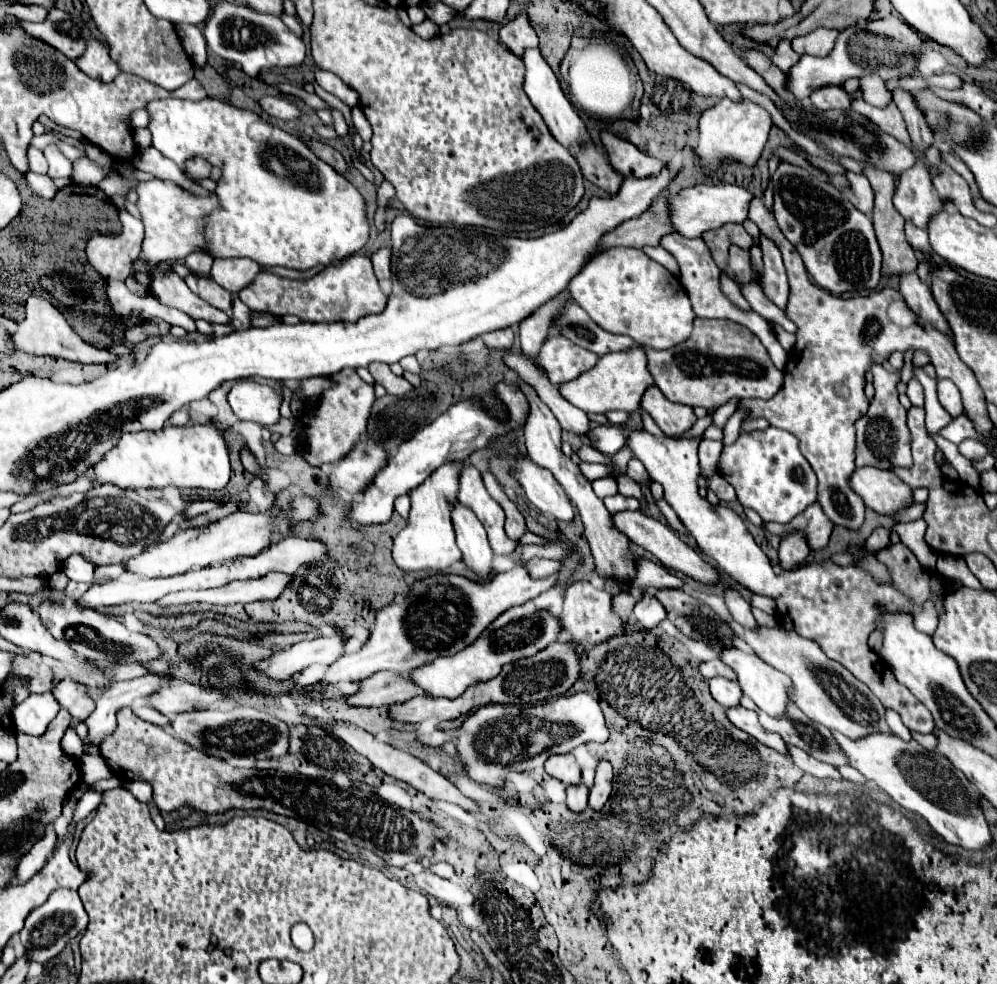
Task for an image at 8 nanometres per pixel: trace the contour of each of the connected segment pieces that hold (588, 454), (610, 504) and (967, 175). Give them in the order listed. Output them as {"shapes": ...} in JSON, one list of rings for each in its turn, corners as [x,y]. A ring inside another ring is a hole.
{"shapes":[[[[583,445],[576,454],[580,457],[583,462],[587,463],[602,463],[605,465],[611,464],[610,457],[600,453],[596,449],[588,445]]],[[[616,494],[612,498],[604,498],[604,504],[610,514],[618,514],[622,510],[638,510],[638,502],[634,498],[624,498],[622,494]]],[[[941,153],[941,157],[946,164],[948,164],[953,170],[955,170],[967,181],[972,193],[976,197],[981,197],[975,178],[967,166],[958,157],[956,159],[956,157],[953,155]]]]}

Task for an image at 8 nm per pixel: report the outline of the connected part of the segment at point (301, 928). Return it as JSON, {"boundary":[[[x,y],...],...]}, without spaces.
{"boundary":[[[298,923],[291,930],[293,944],[305,951],[312,949],[314,945],[314,935],[310,928],[304,923]]]}

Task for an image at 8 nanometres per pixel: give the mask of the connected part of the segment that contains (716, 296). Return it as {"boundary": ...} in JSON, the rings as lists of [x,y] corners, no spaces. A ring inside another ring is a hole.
{"boundary":[[[670,234],[668,240],[670,240],[670,244],[664,244],[664,238],[660,240],[660,244],[662,244],[670,254],[674,254],[674,258],[676,258],[676,262],[678,262],[678,266],[680,266],[680,282],[682,282],[682,286],[684,286],[690,302],[692,302],[694,314],[700,316],[700,318],[728,318],[728,320],[734,320],[734,322],[746,326],[748,330],[752,330],[752,332],[762,340],[762,344],[766,346],[772,362],[774,362],[774,366],[776,366],[778,370],[784,370],[784,366],[786,366],[786,356],[788,356],[788,354],[786,354],[784,348],[778,344],[778,340],[776,340],[770,324],[768,324],[760,314],[756,314],[754,310],[742,310],[742,308],[738,308],[736,304],[732,304],[732,302],[722,294],[722,290],[720,290],[720,268],[718,268],[716,262],[712,260],[712,254],[710,254],[706,242],[704,242],[702,238],[692,238],[692,240],[690,240],[690,238],[684,238],[684,236],[680,236],[680,234]]]}

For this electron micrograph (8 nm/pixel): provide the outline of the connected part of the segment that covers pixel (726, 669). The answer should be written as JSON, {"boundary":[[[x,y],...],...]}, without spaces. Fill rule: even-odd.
{"boundary":[[[720,658],[708,660],[704,664],[700,664],[700,672],[704,678],[714,678],[714,676],[724,676],[728,680],[736,680],[736,674],[730,666],[726,666],[724,662],[720,662]]]}

